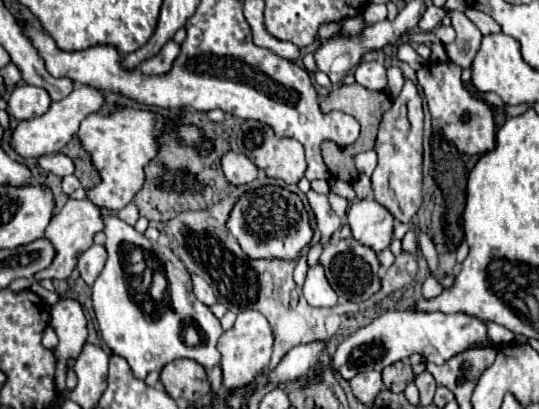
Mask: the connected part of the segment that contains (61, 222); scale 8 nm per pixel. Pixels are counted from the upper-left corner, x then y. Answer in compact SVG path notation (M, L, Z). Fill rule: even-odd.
M69 200L63 210L59 214L55 214L45 230L45 238L51 240L53 248L55 248L55 260L51 262L49 268L45 268L43 272L37 272L35 274L35 280L43 280L43 278L57 278L57 280L63 280L63 278L69 278L73 268L77 266L77 260L79 256L93 244L93 236L103 230L103 220L101 220L101 214L105 214L105 210L99 210L99 206L95 206L91 200Z

